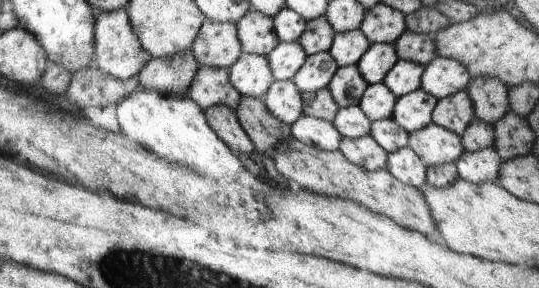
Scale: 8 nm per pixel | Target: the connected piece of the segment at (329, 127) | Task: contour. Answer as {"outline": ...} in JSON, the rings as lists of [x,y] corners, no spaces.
{"outline":[[[302,114],[290,127],[300,143],[326,151],[340,148],[342,136],[332,122]]]}

